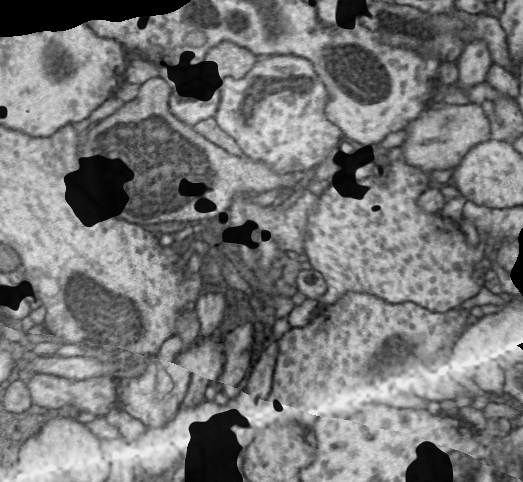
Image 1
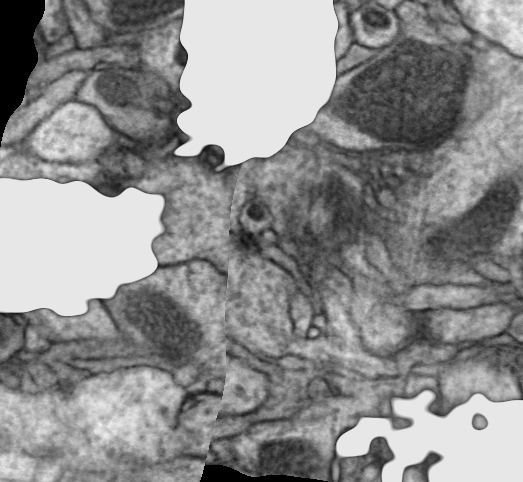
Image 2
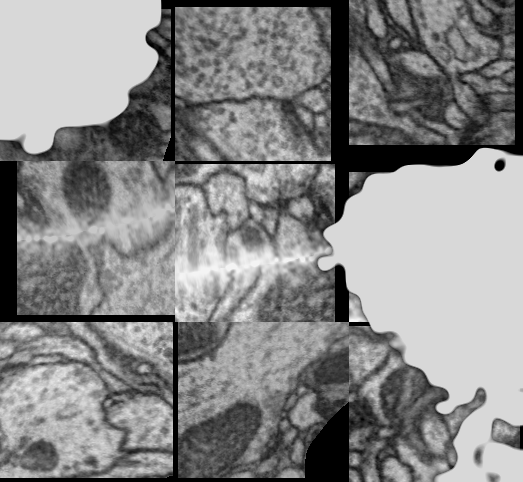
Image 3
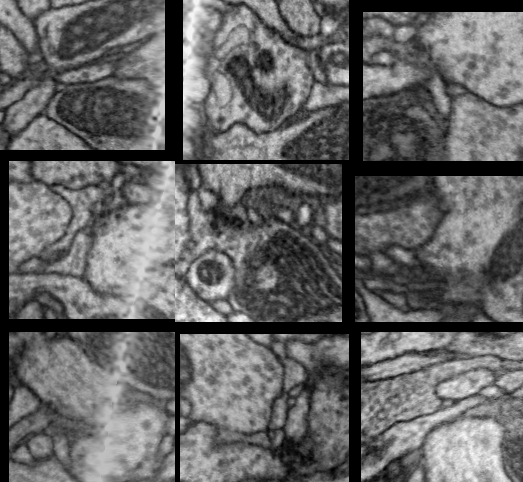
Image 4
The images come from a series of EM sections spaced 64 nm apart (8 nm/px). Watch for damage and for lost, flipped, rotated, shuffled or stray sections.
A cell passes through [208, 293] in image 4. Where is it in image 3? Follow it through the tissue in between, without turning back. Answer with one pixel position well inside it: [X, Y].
[316, 100]

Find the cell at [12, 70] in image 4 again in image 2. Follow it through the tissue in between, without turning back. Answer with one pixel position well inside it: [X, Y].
[51, 21]

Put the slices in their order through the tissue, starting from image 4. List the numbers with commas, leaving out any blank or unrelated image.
4, 2, 1, 3

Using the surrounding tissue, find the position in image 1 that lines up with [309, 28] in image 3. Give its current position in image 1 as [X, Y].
[314, 215]

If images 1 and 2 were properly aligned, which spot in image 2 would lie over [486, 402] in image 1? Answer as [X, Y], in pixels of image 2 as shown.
[43, 359]

